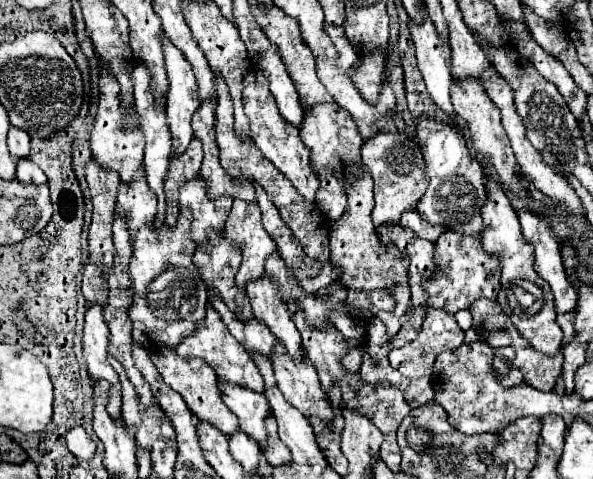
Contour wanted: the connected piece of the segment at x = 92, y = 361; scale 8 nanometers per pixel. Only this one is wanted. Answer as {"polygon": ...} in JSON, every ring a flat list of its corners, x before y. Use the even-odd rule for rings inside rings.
{"polygon":[[94,304,86,310,86,322,84,322,84,338,82,338,82,350,88,366,88,374,94,380,106,380,110,382,110,416,120,414,120,380,114,368,106,362,108,354,108,326,102,318,102,306]]}

